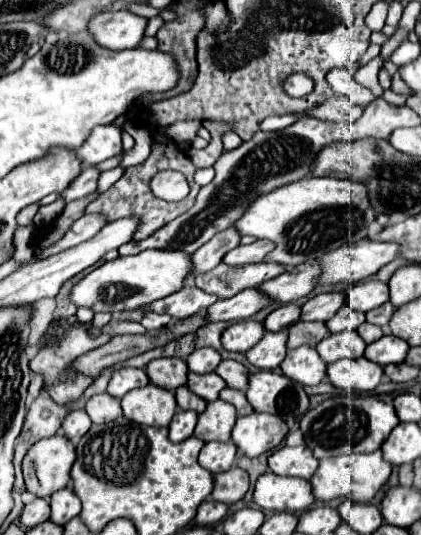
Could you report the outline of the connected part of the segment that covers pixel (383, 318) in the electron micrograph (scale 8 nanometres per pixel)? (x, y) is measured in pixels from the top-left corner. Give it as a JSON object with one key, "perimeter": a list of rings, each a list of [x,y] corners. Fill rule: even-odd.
{"perimeter":[[[387,302],[387,304],[383,304],[383,306],[375,308],[375,310],[369,310],[369,312],[367,312],[367,320],[369,320],[371,324],[377,324],[377,326],[385,328],[385,326],[389,324],[393,312],[395,312],[395,308],[391,306],[391,302]]]}

